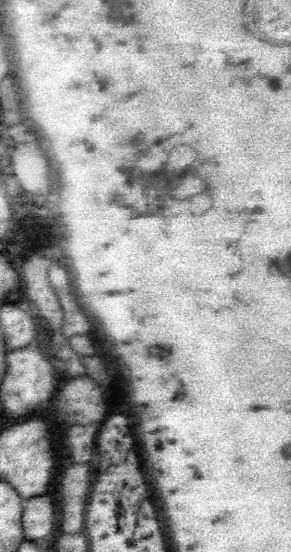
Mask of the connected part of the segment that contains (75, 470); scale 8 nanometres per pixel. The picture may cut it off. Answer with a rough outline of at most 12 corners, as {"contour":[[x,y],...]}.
{"contour":[[71,464],[59,476],[57,526],[83,530],[91,486],[89,464]]}

